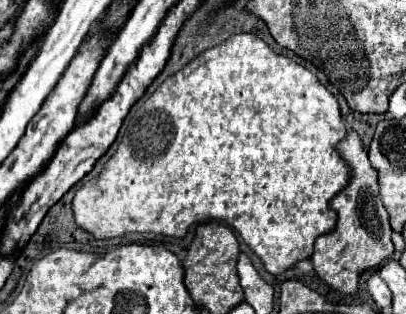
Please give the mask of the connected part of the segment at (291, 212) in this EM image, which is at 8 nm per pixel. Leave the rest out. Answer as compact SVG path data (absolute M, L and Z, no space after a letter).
M235 34L227 38L225 42L221 42L219 46L201 52L181 72L167 78L161 84L161 88L155 90L145 100L145 104L129 120L129 126L121 138L117 152L107 160L95 184L91 188L77 190L73 198L73 218L77 226L81 226L83 230L87 230L99 240L115 238L115 236L123 236L131 232L157 232L157 234L167 234L167 236L185 236L191 224L205 222L205 220L217 220L217 222L227 224L231 230L235 230L245 240L245 244L253 250L253 254L261 258L269 274L283 274L295 262L309 258L313 254L313 242L317 236L331 232L331 228L335 228L337 214L329 208L329 200L345 186L345 182L349 182L349 168L335 150L335 144L343 140L345 130L347 128L341 120L341 112L339 112L339 104L335 96L317 80L313 72L309 72L307 68L303 68L301 64L293 62L287 56L275 54L255 34Z

